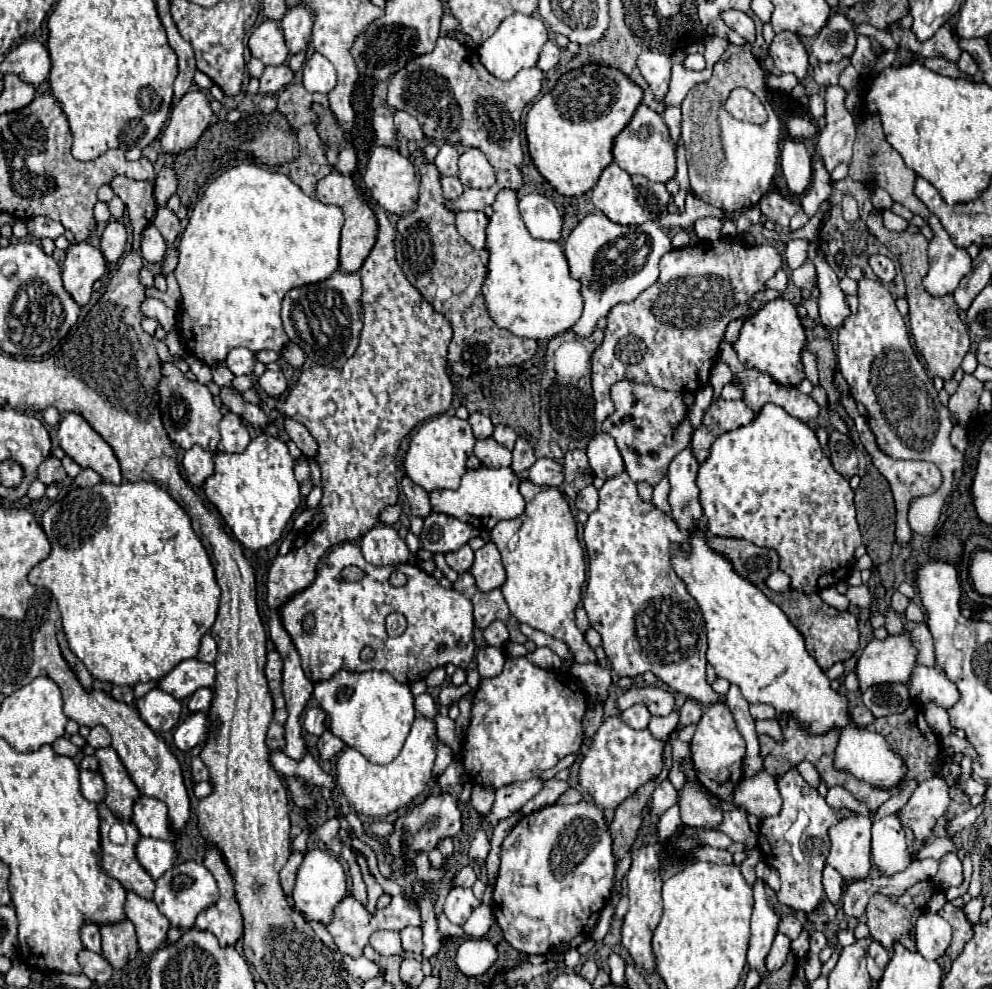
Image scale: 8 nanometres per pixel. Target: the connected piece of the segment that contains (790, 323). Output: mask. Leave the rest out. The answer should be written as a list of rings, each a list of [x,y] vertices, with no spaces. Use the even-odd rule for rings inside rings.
[[[775,299],[775,301],[765,303],[759,311],[755,311],[753,315],[749,315],[745,319],[737,341],[733,343],[733,349],[737,351],[739,361],[745,367],[767,373],[767,375],[771,375],[773,381],[777,381],[781,385],[795,387],[805,379],[803,365],[799,359],[799,353],[801,353],[805,341],[807,341],[807,337],[801,327],[795,305],[787,299]]]

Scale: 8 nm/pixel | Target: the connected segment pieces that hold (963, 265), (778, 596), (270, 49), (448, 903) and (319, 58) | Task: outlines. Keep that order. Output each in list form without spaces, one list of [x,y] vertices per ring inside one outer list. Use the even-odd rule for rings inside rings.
[[[965,249],[961,253],[929,253],[929,273],[923,279],[931,295],[953,293],[961,277],[971,271],[971,257]]]
[[[765,583],[759,585],[759,589],[773,601],[777,603],[777,607],[781,607],[781,611],[791,617],[795,617],[797,621],[797,629],[801,631],[801,635],[805,637],[805,645],[809,655],[813,655],[813,659],[819,663],[819,667],[823,671],[827,671],[829,667],[833,667],[833,663],[837,661],[847,661],[853,657],[853,653],[859,649],[859,629],[857,629],[857,619],[849,613],[849,611],[831,611],[829,605],[825,605],[821,601],[819,595],[799,595],[797,591],[783,591],[783,593],[775,593],[771,591]]]
[[[267,19],[255,27],[255,31],[249,37],[249,49],[251,55],[261,59],[265,65],[281,65],[289,57],[289,49],[285,45],[285,37],[281,31],[281,23]]]
[[[453,887],[445,899],[445,915],[451,923],[463,925],[469,919],[469,915],[473,913],[473,909],[479,905],[481,905],[481,901],[475,899],[471,889]]]
[[[313,53],[303,65],[303,85],[309,93],[329,93],[335,87],[337,73],[329,59],[321,53]]]

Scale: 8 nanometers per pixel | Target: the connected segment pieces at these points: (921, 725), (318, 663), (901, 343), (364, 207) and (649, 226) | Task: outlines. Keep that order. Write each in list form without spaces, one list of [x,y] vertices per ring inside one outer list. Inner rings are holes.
[[[911,705],[911,707],[909,707],[905,713],[901,713],[901,715],[881,717],[881,719],[873,721],[867,729],[885,735],[887,741],[891,743],[891,749],[905,759],[909,771],[907,771],[905,779],[901,781],[901,785],[903,785],[905,781],[909,781],[909,779],[925,781],[925,779],[929,779],[929,777],[933,775],[933,773],[929,771],[929,763],[939,757],[939,753],[941,753],[941,741],[939,741],[939,737],[931,731],[931,727],[925,723],[923,707],[921,707],[921,705]]]
[[[343,543],[343,545],[337,545],[329,551],[327,563],[323,563],[323,567],[319,569],[317,579],[307,589],[291,595],[279,607],[281,623],[283,623],[285,631],[289,633],[293,645],[297,647],[297,651],[301,655],[301,665],[303,665],[307,679],[311,679],[313,683],[323,681],[323,679],[333,677],[339,669],[349,669],[349,671],[379,669],[379,671],[391,673],[395,681],[409,685],[409,683],[415,683],[417,679],[425,679],[429,675],[429,671],[433,671],[435,667],[443,667],[447,663],[453,663],[455,667],[465,669],[473,661],[473,655],[475,655],[475,643],[473,643],[473,631],[471,631],[473,611],[471,611],[469,599],[465,599],[455,589],[441,587],[433,575],[427,575],[421,567],[415,567],[411,563],[405,563],[407,585],[405,587],[393,587],[389,583],[389,575],[395,569],[397,567],[375,567],[363,559],[359,545]],[[347,565],[359,565],[365,571],[365,579],[361,579],[357,583],[343,581],[341,571]],[[393,611],[403,613],[407,619],[407,631],[399,637],[389,637],[385,633],[385,617]],[[307,613],[313,613],[313,617],[315,617],[315,629],[311,633],[305,633],[301,627],[301,621]],[[459,639],[463,641],[463,649],[457,647]],[[365,645],[373,647],[373,651],[375,651],[375,657],[367,663],[361,661],[361,657],[359,657],[359,653]]]
[[[857,281],[859,309],[851,313],[839,327],[837,355],[839,373],[847,381],[851,395],[867,409],[867,423],[877,439],[877,445],[891,459],[929,461],[941,467],[943,485],[927,495],[913,499],[909,507],[909,525],[913,533],[931,533],[939,521],[941,507],[953,485],[953,471],[963,467],[963,453],[949,443],[949,433],[955,427],[953,413],[939,401],[939,391],[927,377],[917,359],[905,321],[895,307],[895,299],[881,281]],[[933,433],[933,437],[931,437]]]
[[[329,173],[327,177],[323,177],[317,183],[317,193],[315,197],[321,203],[327,205],[337,205],[343,209],[345,215],[345,225],[341,231],[341,255],[339,255],[339,269],[345,273],[357,273],[363,265],[363,261],[367,259],[369,251],[375,245],[375,237],[377,237],[377,219],[375,213],[369,209],[369,205],[359,197],[353,179],[349,175],[341,175],[341,173]]]
[[[589,213],[569,235],[563,251],[565,251],[565,257],[569,261],[569,267],[571,267],[571,277],[579,279],[581,281],[581,295],[583,295],[583,303],[585,303],[585,309],[583,309],[583,315],[581,319],[573,325],[573,331],[581,337],[585,335],[591,335],[593,329],[597,327],[597,321],[601,317],[605,317],[611,307],[615,307],[617,303],[623,303],[623,301],[633,301],[641,291],[645,291],[647,287],[651,287],[657,277],[659,277],[659,259],[671,251],[671,241],[669,241],[669,235],[667,231],[659,225],[659,223],[643,223],[639,227],[623,227],[623,225],[617,225],[613,221],[609,221],[605,215],[601,213]]]

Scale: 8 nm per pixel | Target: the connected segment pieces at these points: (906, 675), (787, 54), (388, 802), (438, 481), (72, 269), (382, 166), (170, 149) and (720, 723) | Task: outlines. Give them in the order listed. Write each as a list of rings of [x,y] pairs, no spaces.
[[[909,631],[889,635],[887,639],[873,639],[857,661],[861,691],[877,683],[905,683],[909,687],[917,657],[919,651]]]
[[[791,31],[777,33],[771,47],[769,57],[773,59],[773,67],[765,71],[765,75],[785,75],[795,73],[797,79],[805,77],[805,69],[809,67],[807,49]]]
[[[417,717],[401,753],[387,765],[369,763],[359,751],[351,747],[343,749],[337,759],[337,783],[357,813],[369,817],[385,817],[411,805],[415,797],[425,791],[427,783],[433,777],[431,769],[435,761],[435,747],[437,735],[433,721],[427,717]]]
[[[437,415],[415,429],[403,459],[405,475],[425,491],[433,489],[457,489],[461,475],[465,473],[465,459],[473,451],[475,437],[471,433],[469,421],[461,421],[449,415]]]
[[[75,243],[67,249],[67,259],[63,263],[63,287],[73,297],[77,305],[87,305],[93,283],[105,273],[105,259],[99,249],[89,243]]]
[[[375,147],[371,153],[371,159],[367,163],[367,171],[365,171],[365,183],[367,189],[371,191],[371,199],[385,209],[387,213],[407,213],[415,207],[417,201],[417,189],[419,189],[419,179],[415,175],[415,169],[411,165],[409,159],[401,157],[397,149],[391,147]]]
[[[189,91],[173,107],[169,123],[161,133],[163,153],[181,153],[193,149],[211,121],[209,99],[203,91]]]
[[[713,703],[697,723],[697,731],[691,739],[691,759],[695,765],[697,779],[703,787],[707,787],[713,795],[719,799],[731,799],[733,789],[739,785],[743,773],[741,773],[741,761],[745,755],[745,741],[741,739],[735,719],[725,703]]]

